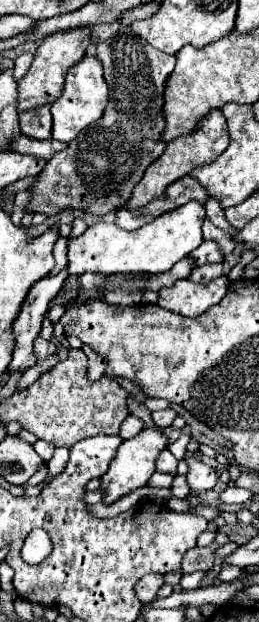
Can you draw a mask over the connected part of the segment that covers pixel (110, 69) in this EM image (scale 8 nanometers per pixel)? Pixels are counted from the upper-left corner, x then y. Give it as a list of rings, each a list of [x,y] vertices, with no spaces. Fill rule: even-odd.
[[[122,26],[112,38],[100,42],[96,56],[104,64],[104,76],[110,88],[110,102],[104,116],[44,166],[38,182],[30,188],[32,200],[28,212],[56,216],[66,208],[80,208],[88,214],[104,216],[110,210],[122,208],[144,170],[166,148],[166,142],[160,140],[160,132],[164,130],[162,92],[166,78],[174,70],[176,56],[148,46],[128,26]]]

